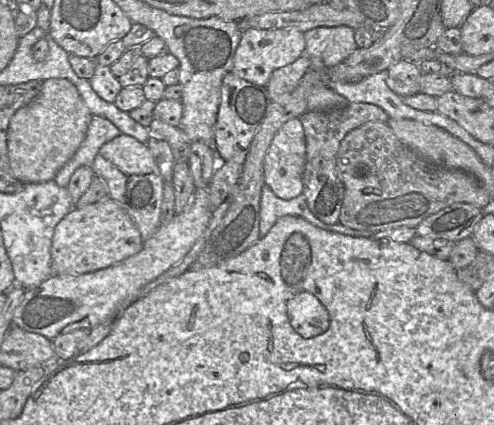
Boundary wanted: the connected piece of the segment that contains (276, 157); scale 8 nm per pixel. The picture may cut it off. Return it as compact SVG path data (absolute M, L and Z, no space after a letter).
M299 118L286 122L275 134L264 158L264 182L280 199L291 200L303 192L303 174L306 165L306 140Z

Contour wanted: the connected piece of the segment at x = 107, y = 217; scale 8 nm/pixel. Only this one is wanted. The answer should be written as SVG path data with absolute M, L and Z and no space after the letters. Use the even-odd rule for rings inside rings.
M112 198L74 207L55 227L51 245L53 274L81 275L117 264L139 252L141 234L127 212Z

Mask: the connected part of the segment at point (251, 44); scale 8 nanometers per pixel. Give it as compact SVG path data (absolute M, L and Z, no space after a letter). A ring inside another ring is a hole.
M246 28L235 51L232 72L252 84L266 87L274 70L291 64L305 54L304 33L295 28Z

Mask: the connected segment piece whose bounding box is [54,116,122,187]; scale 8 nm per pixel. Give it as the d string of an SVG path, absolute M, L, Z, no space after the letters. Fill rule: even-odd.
M92 116L87 134L75 154L57 172L55 182L60 187L67 187L71 176L81 166L91 166L100 148L122 132L108 119Z

